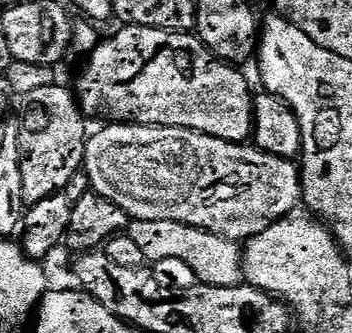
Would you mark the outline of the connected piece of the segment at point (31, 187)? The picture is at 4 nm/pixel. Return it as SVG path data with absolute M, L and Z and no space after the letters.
M36 86L20 102L20 167L25 207L67 191L68 181L79 175L84 162L85 115L73 93L62 86Z

